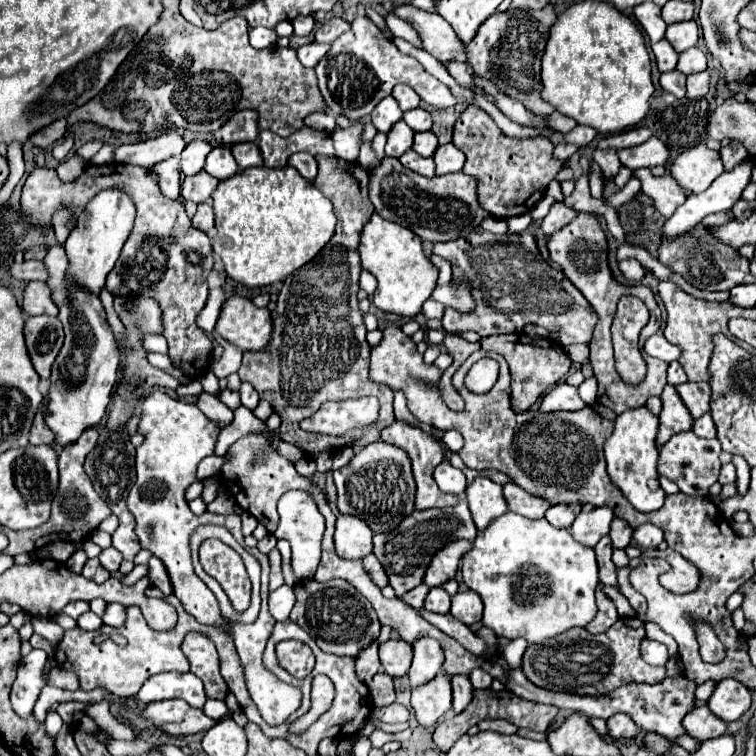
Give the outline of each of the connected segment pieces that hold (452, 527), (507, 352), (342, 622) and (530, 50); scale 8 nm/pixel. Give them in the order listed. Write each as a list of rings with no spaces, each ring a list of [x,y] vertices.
[[[460,497],[454,507],[414,511],[414,513],[410,513],[410,517],[406,517],[398,525],[398,529],[394,529],[390,533],[374,535],[374,555],[382,563],[396,595],[402,597],[406,591],[424,583],[428,563],[432,561],[436,551],[440,551],[446,543],[456,541],[460,537],[474,541],[476,533],[478,531],[476,531],[476,525],[472,521],[472,515],[470,515],[468,501],[464,497]]]
[[[446,333],[442,345],[446,347],[448,355],[454,359],[452,365],[444,371],[442,379],[436,383],[438,385],[438,391],[440,391],[440,397],[442,401],[452,409],[452,411],[462,411],[462,397],[456,393],[456,389],[452,387],[450,379],[452,375],[456,373],[456,369],[468,359],[470,353],[474,351],[496,351],[500,353],[508,365],[510,365],[510,375],[512,375],[512,407],[514,411],[526,411],[530,405],[536,403],[536,399],[540,395],[544,395],[552,385],[556,385],[570,369],[572,361],[568,359],[568,355],[564,353],[564,347],[552,339],[532,339],[530,335],[526,333],[510,333],[510,335],[490,335],[490,337],[484,337],[476,343],[470,343],[466,341],[464,337],[460,335],[454,335],[454,333]]]
[[[314,579],[298,581],[294,585],[296,605],[290,613],[290,619],[298,623],[310,637],[316,639],[318,647],[326,653],[358,657],[370,643],[374,643],[380,635],[380,621],[376,617],[374,607],[354,585],[344,579],[334,579],[326,583],[318,583]]]
[[[548,3],[542,9],[508,9],[504,13],[494,13],[478,27],[476,37],[466,47],[466,61],[476,77],[492,81],[504,95],[522,101],[530,113],[550,115],[554,107],[540,99],[540,59],[544,55],[546,41],[550,37],[550,27],[556,21],[556,9]]]

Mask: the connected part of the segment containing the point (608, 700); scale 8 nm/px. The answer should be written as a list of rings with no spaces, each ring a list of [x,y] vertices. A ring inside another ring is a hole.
[[[512,669],[508,675],[508,689],[512,693],[516,693],[518,697],[524,697],[528,701],[540,701],[540,703],[548,703],[548,705],[556,705],[560,709],[572,709],[572,711],[580,711],[588,717],[610,717],[614,713],[626,713],[632,717],[632,721],[636,725],[640,725],[646,731],[654,731],[666,739],[676,739],[680,735],[684,735],[684,725],[682,719],[696,707],[696,683],[686,679],[684,675],[678,677],[666,677],[664,681],[656,683],[656,685],[646,685],[646,683],[630,683],[630,685],[622,685],[616,691],[612,691],[610,695],[574,695],[574,693],[556,693],[556,691],[548,691],[542,687],[534,687],[530,685],[530,681],[526,681],[526,675],[520,669]]]

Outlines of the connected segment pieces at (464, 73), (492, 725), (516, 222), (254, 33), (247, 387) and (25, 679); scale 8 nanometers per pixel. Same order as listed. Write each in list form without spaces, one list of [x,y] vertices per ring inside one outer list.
[[[444,61],[442,65],[444,65],[444,69],[448,71],[448,75],[450,75],[450,77],[460,85],[460,87],[468,89],[468,91],[474,93],[474,95],[480,95],[480,97],[488,99],[490,103],[496,103],[494,97],[490,97],[490,95],[484,93],[482,89],[474,87],[474,79],[472,79],[472,73],[468,71],[468,65],[466,65],[466,63],[460,63],[460,61]]]
[[[484,719],[484,721],[480,721],[480,723],[478,723],[478,727],[480,727],[482,731],[492,729],[492,731],[506,733],[506,735],[514,735],[514,733],[518,731],[518,727],[516,727],[516,725],[512,725],[512,723],[508,723],[508,721],[502,721],[502,719]]]
[[[524,213],[524,215],[510,217],[510,219],[506,219],[506,221],[508,221],[508,233],[522,233],[522,231],[528,229],[532,217],[530,217],[528,213]]]
[[[254,27],[250,31],[250,45],[254,45],[256,49],[264,49],[264,47],[270,47],[278,41],[278,35],[274,29],[268,29],[268,27]]]
[[[242,383],[242,387],[240,387],[240,401],[242,401],[244,407],[254,409],[258,405],[258,401],[260,401],[260,395],[252,389],[250,383]]]
[[[32,649],[20,663],[18,677],[12,685],[12,709],[18,717],[28,719],[32,715],[32,707],[38,699],[40,689],[46,685],[42,667],[46,661],[44,649]]]

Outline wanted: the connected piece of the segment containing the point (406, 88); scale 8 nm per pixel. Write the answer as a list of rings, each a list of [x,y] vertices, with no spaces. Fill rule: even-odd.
[[[396,85],[392,95],[400,103],[402,111],[410,111],[410,109],[416,109],[420,105],[420,97],[418,97],[418,93],[410,85]]]

